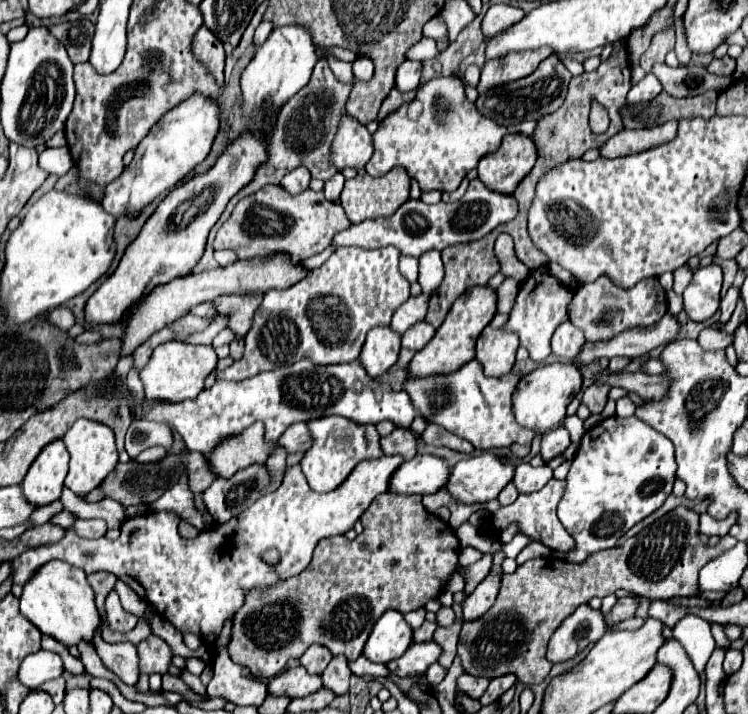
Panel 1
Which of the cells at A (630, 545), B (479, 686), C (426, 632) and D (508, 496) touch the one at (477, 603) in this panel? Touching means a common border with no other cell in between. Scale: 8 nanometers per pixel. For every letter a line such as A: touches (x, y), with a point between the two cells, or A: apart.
A: touches (491, 606)
B: apart
C: apart
D: apart

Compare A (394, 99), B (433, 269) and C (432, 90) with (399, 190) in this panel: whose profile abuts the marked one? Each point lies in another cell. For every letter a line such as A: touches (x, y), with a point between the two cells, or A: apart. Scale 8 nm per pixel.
A: apart
B: apart
C: touches (389, 170)

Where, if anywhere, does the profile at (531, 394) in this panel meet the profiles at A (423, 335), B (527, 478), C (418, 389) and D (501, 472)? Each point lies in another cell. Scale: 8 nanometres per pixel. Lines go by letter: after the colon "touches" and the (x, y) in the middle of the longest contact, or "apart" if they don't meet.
A: apart
B: apart
C: touches (513, 414)
D: apart

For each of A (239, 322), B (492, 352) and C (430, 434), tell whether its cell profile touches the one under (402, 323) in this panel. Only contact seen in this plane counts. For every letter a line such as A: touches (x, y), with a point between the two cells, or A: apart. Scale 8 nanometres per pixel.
A: apart
B: apart
C: apart

